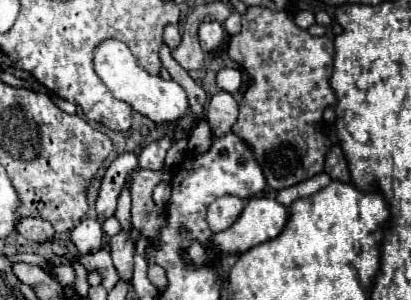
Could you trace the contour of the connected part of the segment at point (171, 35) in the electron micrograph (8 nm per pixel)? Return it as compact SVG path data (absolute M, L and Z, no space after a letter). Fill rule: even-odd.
M167 26L167 28L165 28L165 34L163 34L163 40L165 40L165 44L167 44L171 50L175 50L175 48L181 44L181 34L179 34L179 30L177 30L175 26Z

